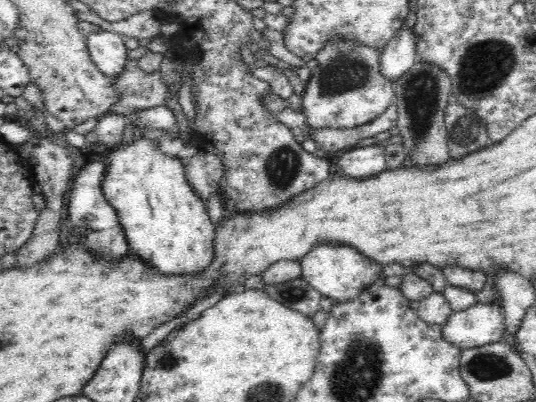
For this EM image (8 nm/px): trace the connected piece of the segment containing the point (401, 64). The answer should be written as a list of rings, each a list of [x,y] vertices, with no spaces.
[[[399,29],[380,53],[380,73],[388,81],[397,81],[405,71],[411,69],[417,59],[414,30]]]

